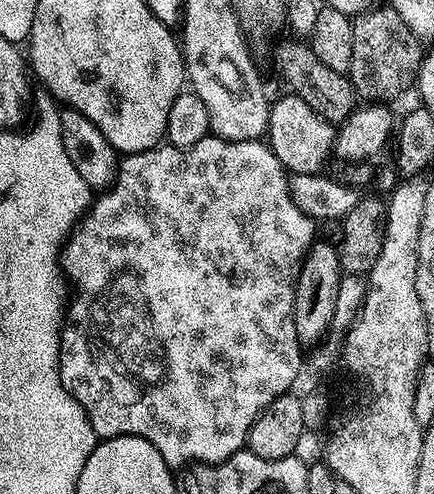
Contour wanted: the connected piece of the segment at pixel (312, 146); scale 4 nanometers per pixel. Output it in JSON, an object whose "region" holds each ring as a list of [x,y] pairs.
{"region":[[[285,92],[269,108],[267,144],[290,175],[319,174],[333,158],[333,141],[337,138],[335,126],[319,116],[311,105],[295,93]]]}

